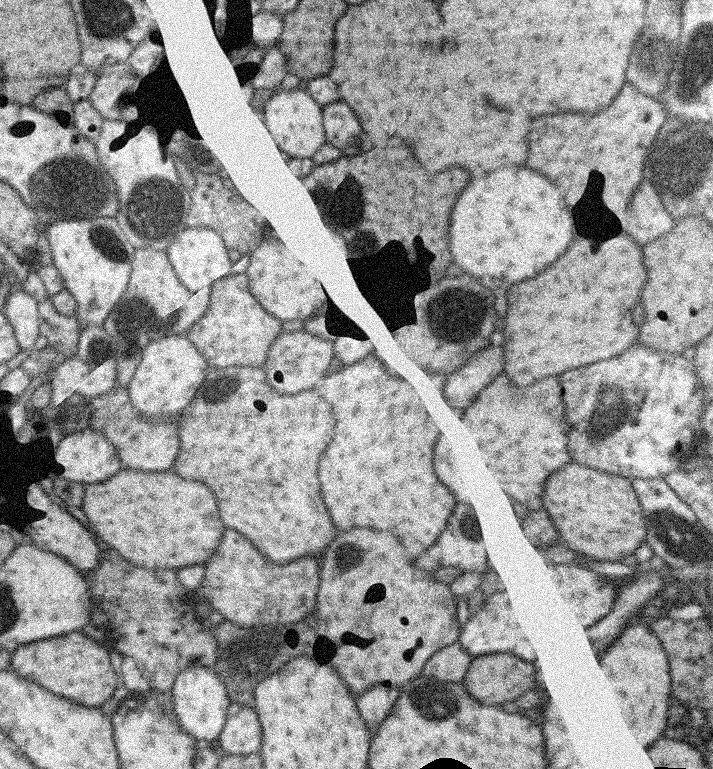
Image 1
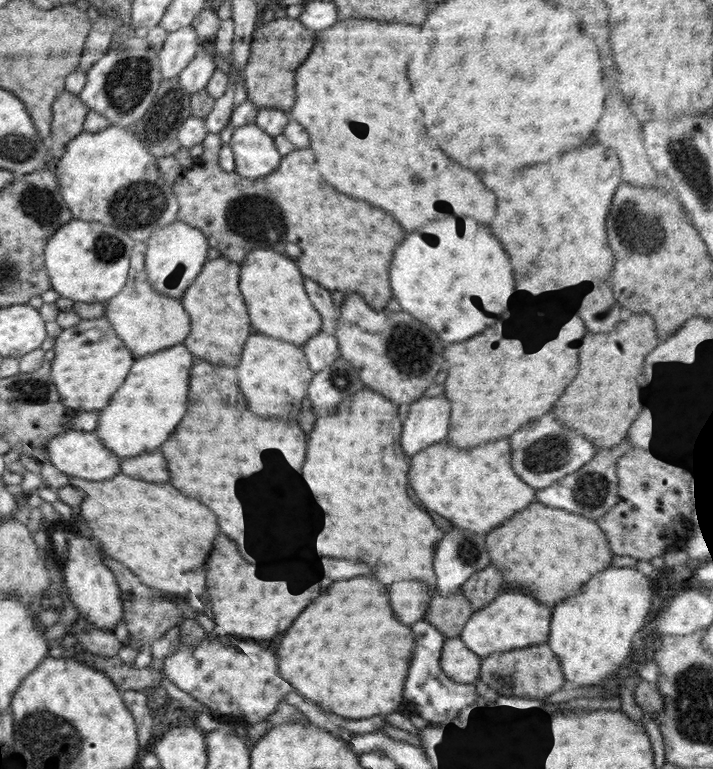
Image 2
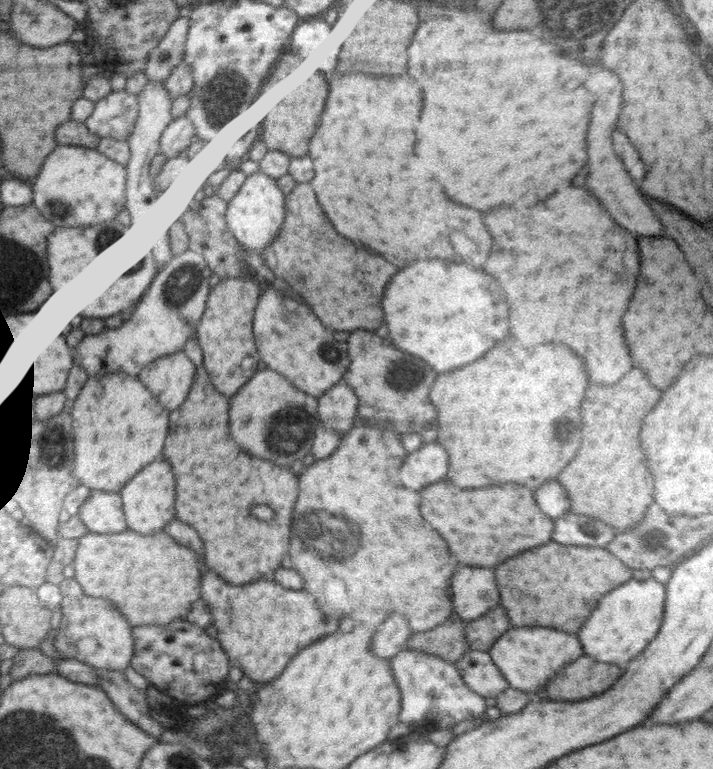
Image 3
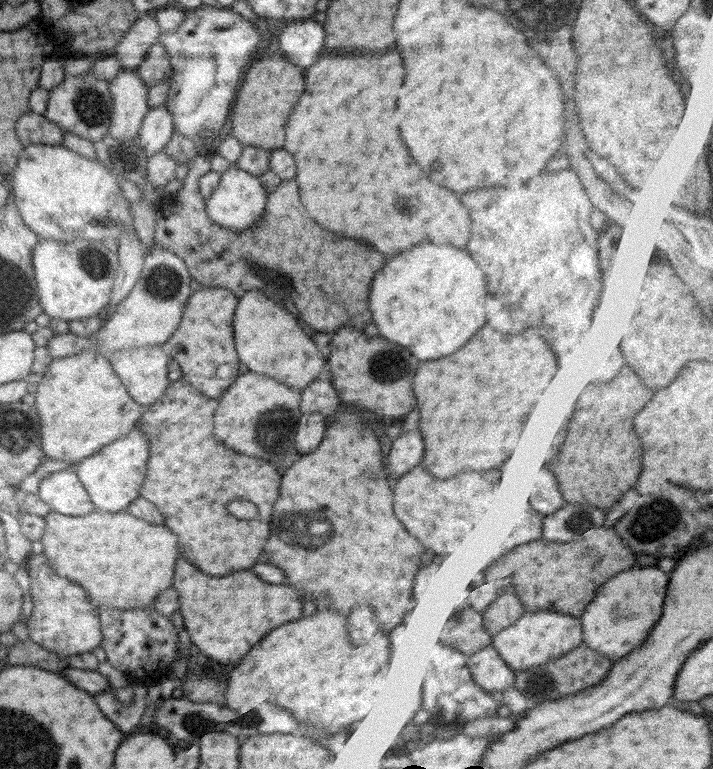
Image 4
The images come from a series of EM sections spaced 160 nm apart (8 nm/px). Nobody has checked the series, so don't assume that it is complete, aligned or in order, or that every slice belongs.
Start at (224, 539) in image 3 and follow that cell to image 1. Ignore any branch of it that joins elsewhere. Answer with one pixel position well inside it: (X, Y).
(259, 450)

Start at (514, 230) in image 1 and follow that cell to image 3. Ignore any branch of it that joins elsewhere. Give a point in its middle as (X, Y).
(440, 310)

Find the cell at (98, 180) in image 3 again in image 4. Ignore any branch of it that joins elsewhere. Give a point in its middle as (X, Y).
(58, 194)

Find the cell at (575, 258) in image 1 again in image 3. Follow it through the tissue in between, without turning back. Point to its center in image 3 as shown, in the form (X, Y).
(512, 420)

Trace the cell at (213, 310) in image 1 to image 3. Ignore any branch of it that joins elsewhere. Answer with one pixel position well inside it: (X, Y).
(226, 335)

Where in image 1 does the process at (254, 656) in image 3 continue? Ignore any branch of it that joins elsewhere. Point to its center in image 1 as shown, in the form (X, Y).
(245, 589)

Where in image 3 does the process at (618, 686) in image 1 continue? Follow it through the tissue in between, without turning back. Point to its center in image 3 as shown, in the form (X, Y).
(628, 620)

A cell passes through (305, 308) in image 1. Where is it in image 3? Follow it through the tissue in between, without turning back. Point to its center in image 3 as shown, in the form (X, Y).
(289, 337)

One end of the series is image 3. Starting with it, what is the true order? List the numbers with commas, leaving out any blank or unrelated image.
3, 4, 2, 1

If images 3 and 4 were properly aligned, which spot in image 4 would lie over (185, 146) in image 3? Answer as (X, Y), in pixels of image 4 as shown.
(160, 157)

